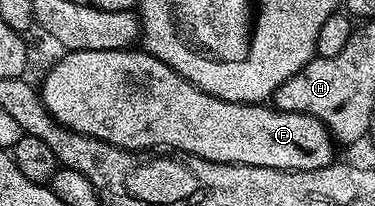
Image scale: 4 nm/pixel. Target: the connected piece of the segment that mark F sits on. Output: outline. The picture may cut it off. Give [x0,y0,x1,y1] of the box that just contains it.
[38,49,334,171]

